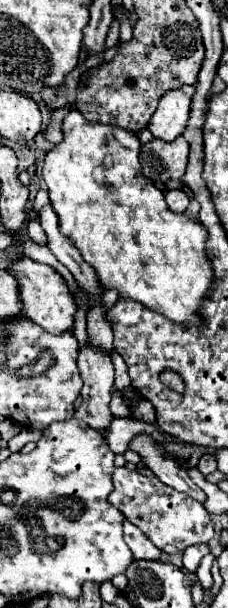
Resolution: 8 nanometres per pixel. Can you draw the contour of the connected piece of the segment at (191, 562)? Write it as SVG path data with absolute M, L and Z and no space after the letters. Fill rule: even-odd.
M204 543L204 545L196 545L196 547L188 547L188 549L184 551L182 563L184 563L184 567L186 567L188 571L196 571L200 559L202 559L204 555L208 555L208 553L210 553L210 549L208 549L206 543Z

